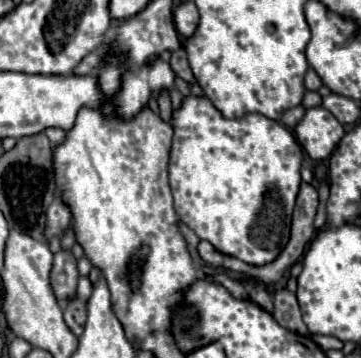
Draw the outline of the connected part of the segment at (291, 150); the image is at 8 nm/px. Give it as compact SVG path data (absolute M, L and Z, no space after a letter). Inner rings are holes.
M185 97L183 99L183 105L181 109L177 109L173 113L173 119L171 119L171 125L175 129L175 137L173 137L173 149L171 149L171 159L169 159L169 185L171 185L171 191L173 191L173 199L175 199L175 213L179 217L179 221L187 223L199 239L205 239L209 241L217 251L225 253L225 255L231 255L231 257L237 257L249 265L255 265L255 267L263 267L267 263L273 263L285 243L289 241L289 229L291 229L291 215L293 215L293 207L295 207L295 197L297 197L297 191L299 191L299 183L301 183L301 175L299 175L299 169L301 169L301 161L303 161L303 151L299 147L299 143L295 141L293 133L287 131L279 121L273 121L273 119L267 119L265 115L259 115L259 113L251 113L251 115L243 115L239 119L227 119L223 117L223 113L207 99L207 97Z

